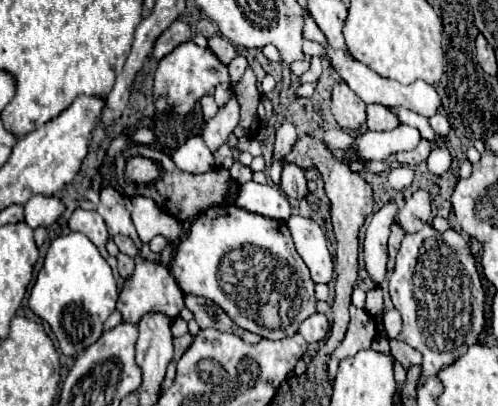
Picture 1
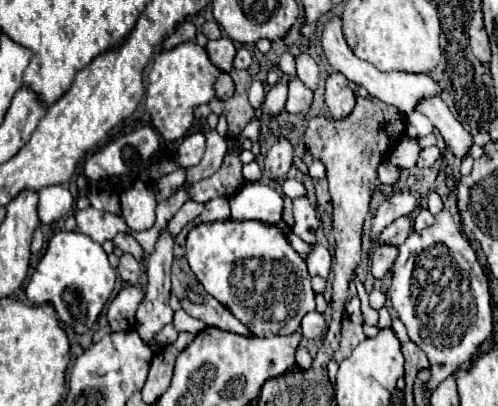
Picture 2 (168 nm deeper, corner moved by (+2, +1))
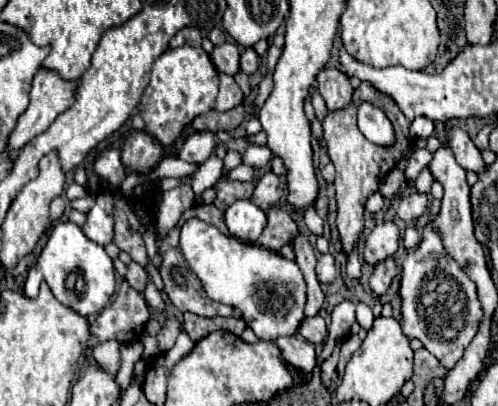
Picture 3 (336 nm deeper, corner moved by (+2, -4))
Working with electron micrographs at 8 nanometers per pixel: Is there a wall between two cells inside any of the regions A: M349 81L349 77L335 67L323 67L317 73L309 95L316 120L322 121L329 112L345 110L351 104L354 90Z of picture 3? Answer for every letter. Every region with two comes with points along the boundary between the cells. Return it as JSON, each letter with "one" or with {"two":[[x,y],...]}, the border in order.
{"A":{"two":[[316,80],[318,91],[324,100],[328,112]]}}

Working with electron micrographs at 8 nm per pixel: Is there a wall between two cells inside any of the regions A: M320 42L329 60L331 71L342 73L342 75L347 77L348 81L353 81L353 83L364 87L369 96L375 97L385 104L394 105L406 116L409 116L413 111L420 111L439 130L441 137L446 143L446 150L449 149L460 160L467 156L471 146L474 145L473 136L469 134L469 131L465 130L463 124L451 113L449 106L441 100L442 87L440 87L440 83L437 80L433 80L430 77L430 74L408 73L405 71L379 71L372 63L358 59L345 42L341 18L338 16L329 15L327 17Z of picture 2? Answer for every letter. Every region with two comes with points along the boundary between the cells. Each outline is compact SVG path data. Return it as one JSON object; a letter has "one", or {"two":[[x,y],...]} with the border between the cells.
{"A":{"two":[[439,96],[434,95],[423,98],[416,105],[416,109]]}}

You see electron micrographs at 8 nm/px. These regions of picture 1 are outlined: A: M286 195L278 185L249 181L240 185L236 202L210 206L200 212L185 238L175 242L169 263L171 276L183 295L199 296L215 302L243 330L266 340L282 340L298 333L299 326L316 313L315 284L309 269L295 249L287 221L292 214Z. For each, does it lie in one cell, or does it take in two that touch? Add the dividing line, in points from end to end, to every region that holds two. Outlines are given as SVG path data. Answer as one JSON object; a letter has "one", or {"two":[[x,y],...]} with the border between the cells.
{"A":{"two":[[234,203],[249,211],[284,222]]}}

